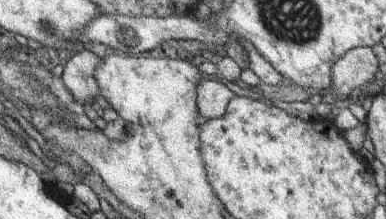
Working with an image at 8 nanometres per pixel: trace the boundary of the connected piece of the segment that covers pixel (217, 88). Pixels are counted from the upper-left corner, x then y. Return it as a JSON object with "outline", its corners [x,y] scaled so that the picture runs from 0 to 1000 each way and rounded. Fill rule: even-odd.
{"outline":[[[528,347],[513,388],[508,489],[518,507],[518,530],[539,548],[580,534],[606,443],[609,429],[580,379]]]}

